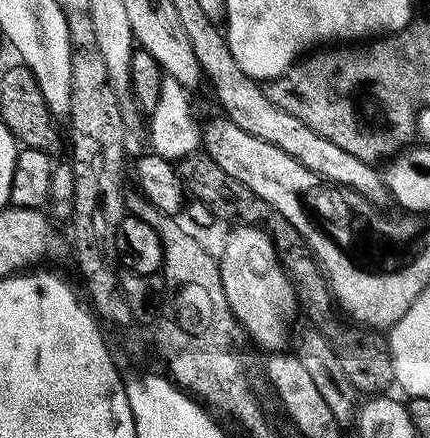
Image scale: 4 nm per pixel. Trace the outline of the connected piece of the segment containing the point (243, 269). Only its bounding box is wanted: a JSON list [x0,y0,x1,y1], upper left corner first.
[219,224,299,352]

